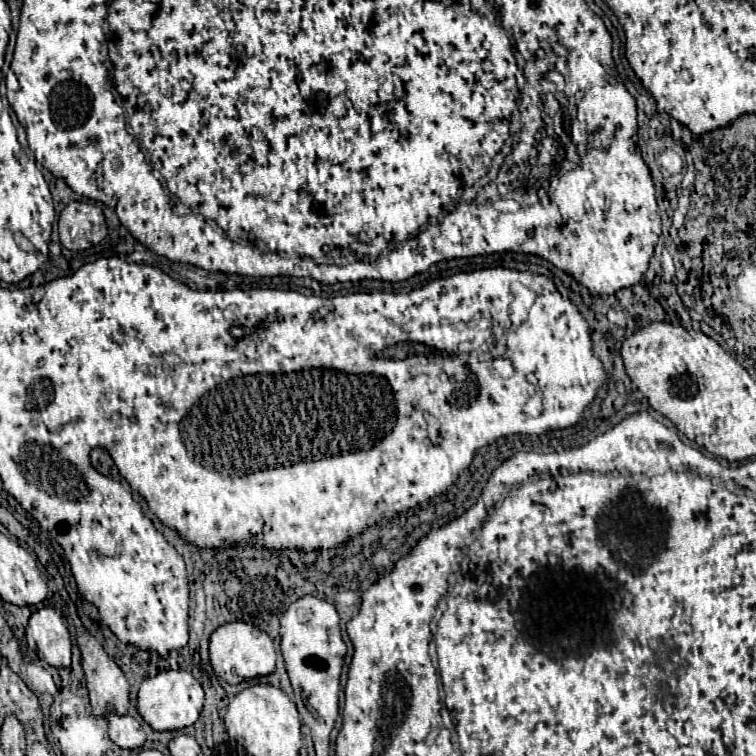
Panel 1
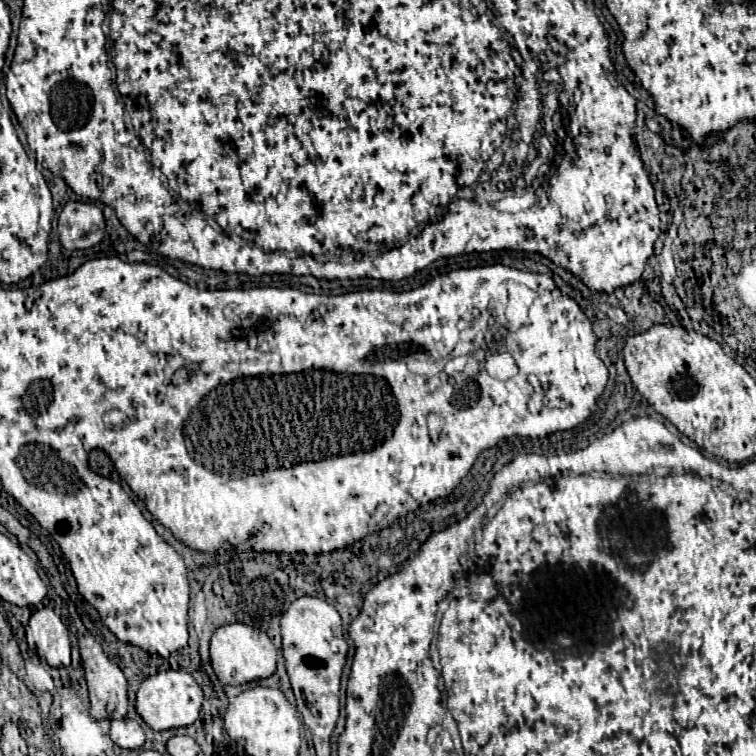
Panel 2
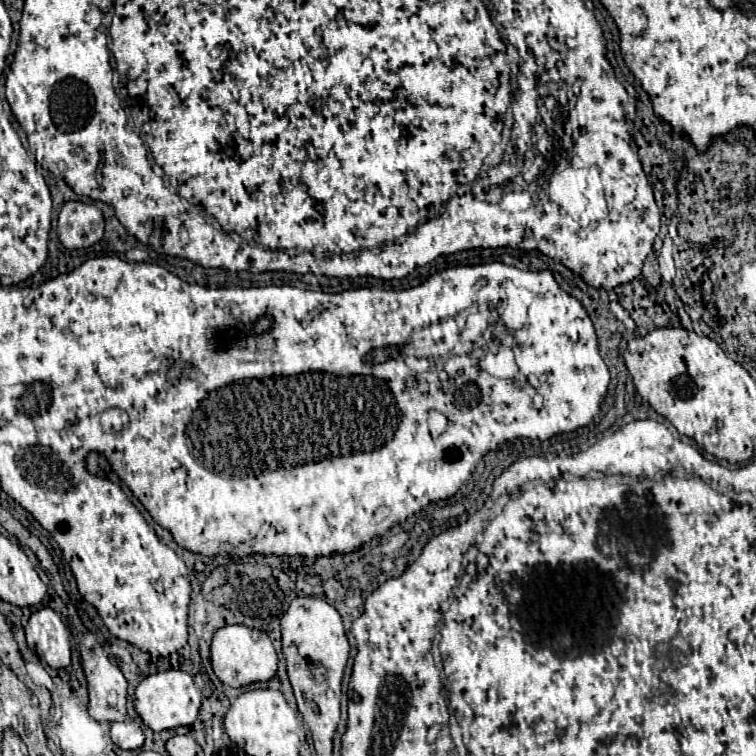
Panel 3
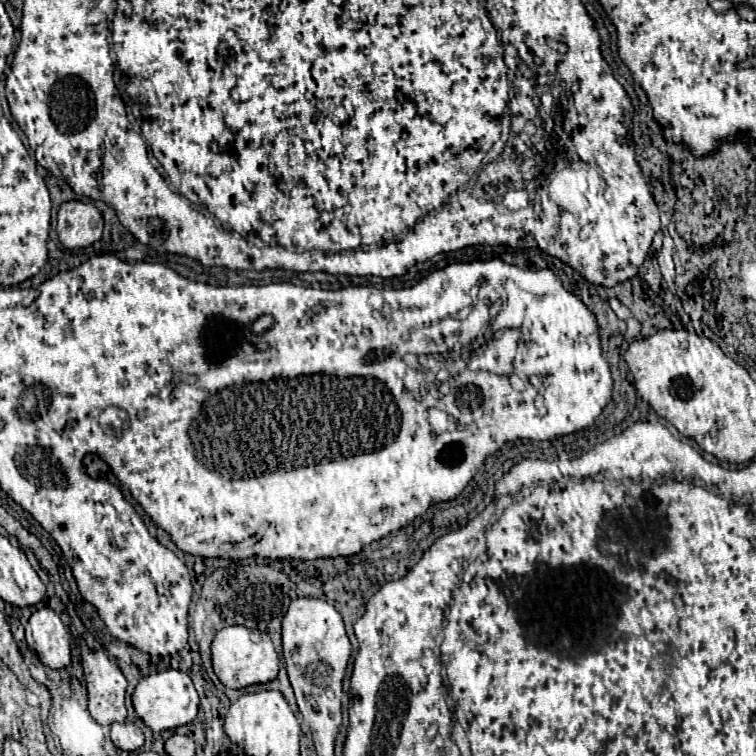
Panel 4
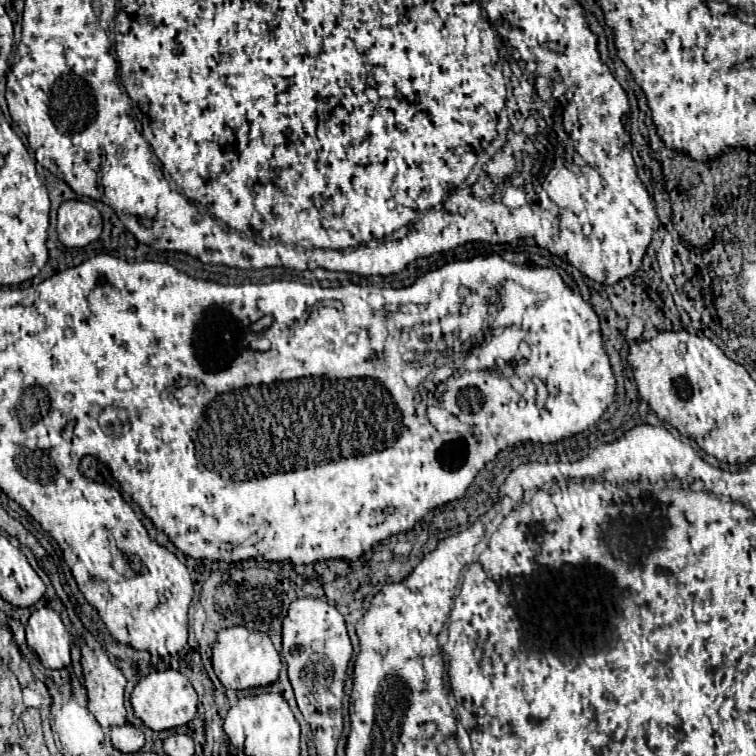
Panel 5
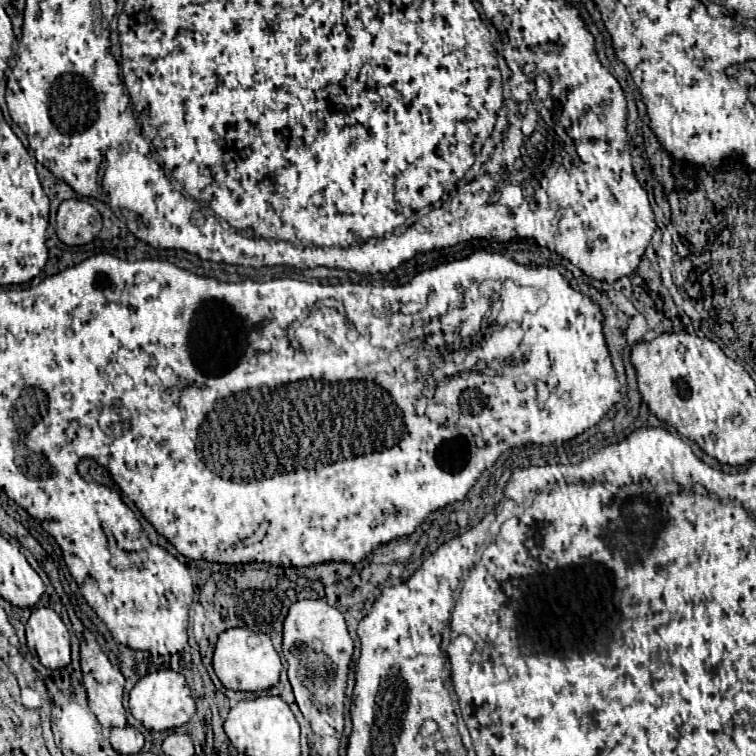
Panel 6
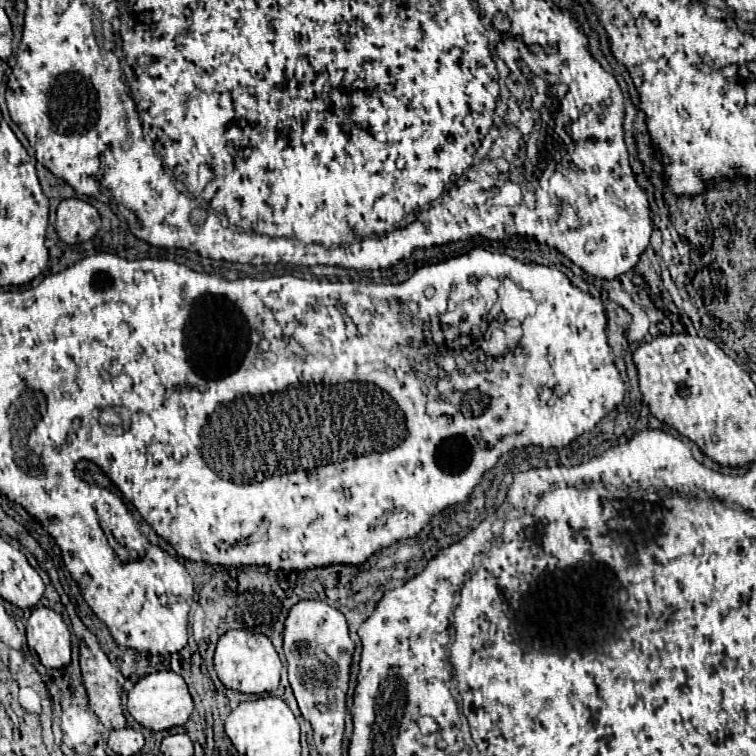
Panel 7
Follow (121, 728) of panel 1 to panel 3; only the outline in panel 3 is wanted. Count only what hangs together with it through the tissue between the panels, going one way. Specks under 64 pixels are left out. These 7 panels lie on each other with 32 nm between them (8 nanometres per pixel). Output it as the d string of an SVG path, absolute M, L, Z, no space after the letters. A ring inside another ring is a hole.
M112 722L110 738L122 750L136 750L144 744L144 734L136 722Z

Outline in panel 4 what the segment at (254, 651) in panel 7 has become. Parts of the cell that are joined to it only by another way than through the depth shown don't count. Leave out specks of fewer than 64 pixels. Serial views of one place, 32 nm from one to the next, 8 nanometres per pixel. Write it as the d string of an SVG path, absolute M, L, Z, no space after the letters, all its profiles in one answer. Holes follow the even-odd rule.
M228 626L222 628L212 642L212 666L214 674L226 688L246 688L252 684L266 684L274 680L280 670L280 658L268 634L248 630L244 626Z

